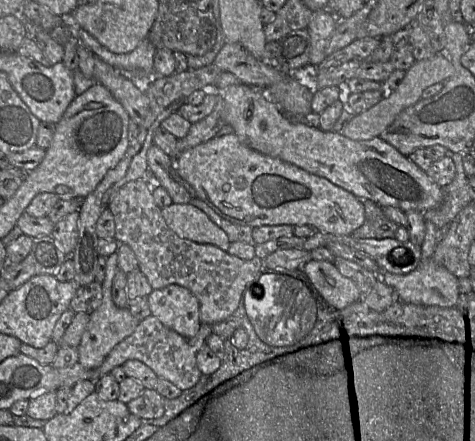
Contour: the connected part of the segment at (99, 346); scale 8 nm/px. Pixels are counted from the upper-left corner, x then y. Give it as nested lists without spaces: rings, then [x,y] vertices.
[[[116,251],[107,257],[105,279],[102,282],[102,300],[100,305],[89,314],[89,322],[77,347],[79,354],[78,363],[86,369],[99,367],[109,352],[119,342],[129,336],[141,322],[132,316],[128,308],[119,308],[112,300],[112,283],[117,269],[118,254]]]

